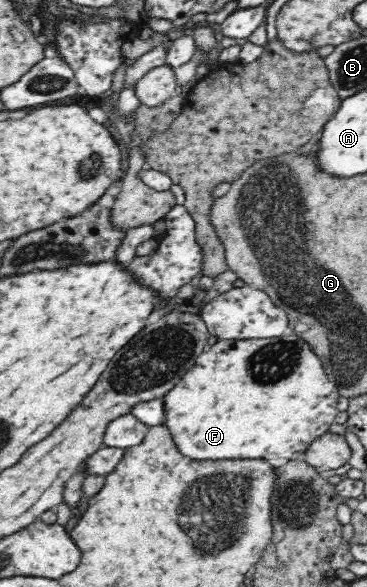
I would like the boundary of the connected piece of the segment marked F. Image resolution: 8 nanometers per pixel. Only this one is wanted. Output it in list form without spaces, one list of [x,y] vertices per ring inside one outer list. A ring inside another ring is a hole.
[[[289,331],[283,336],[275,338],[251,338],[247,340],[218,340],[215,344],[209,345],[195,360],[195,364],[187,371],[187,374],[171,389],[165,396],[165,425],[169,428],[173,440],[177,443],[179,450],[193,460],[219,460],[219,458],[264,458],[271,461],[273,465],[286,461],[296,460],[307,446],[317,441],[323,434],[330,433],[331,424],[335,423],[337,416],[337,400],[340,392],[337,386],[329,380],[324,363],[319,360],[311,346],[301,340],[297,334]]]

